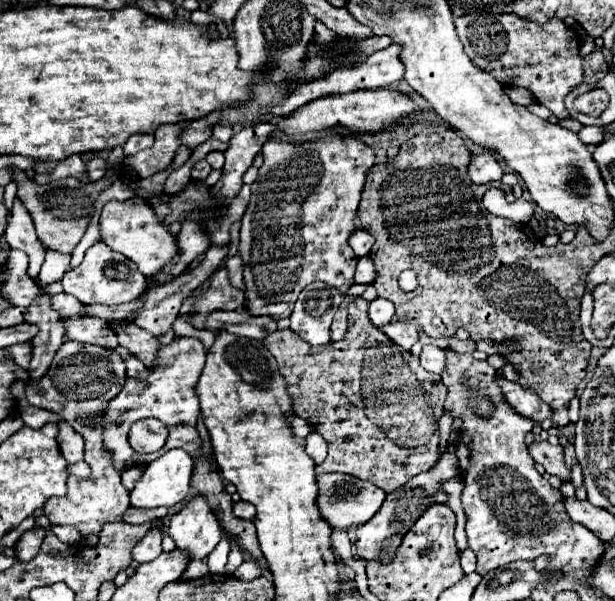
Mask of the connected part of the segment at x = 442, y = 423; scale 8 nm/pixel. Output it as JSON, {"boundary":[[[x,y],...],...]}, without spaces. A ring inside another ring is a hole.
{"boundary":[[[445,413],[441,419],[439,419],[439,435],[441,435],[441,451],[447,449],[447,437],[451,433],[451,425],[453,425],[453,417],[451,413]]]}

